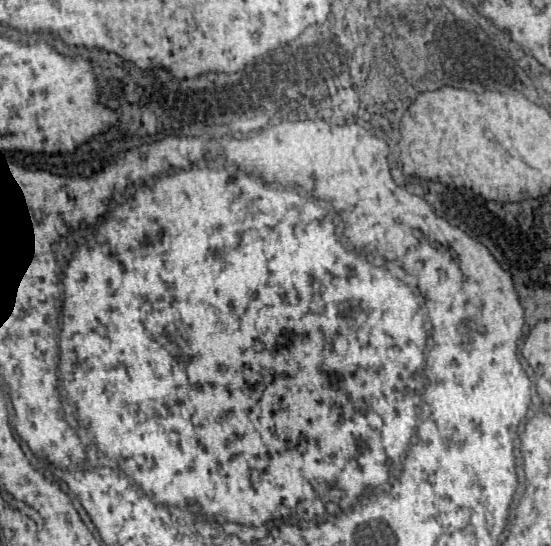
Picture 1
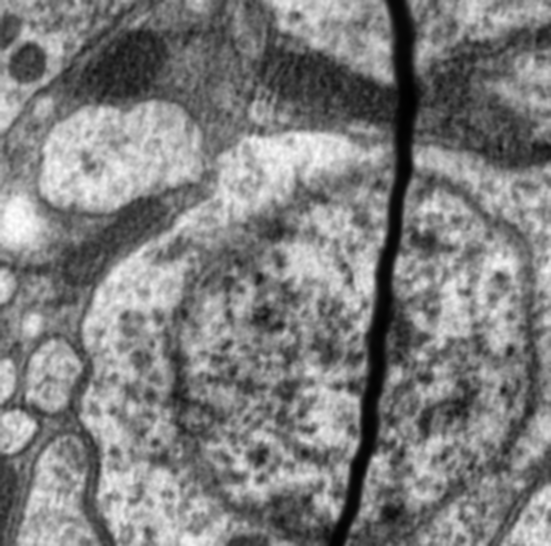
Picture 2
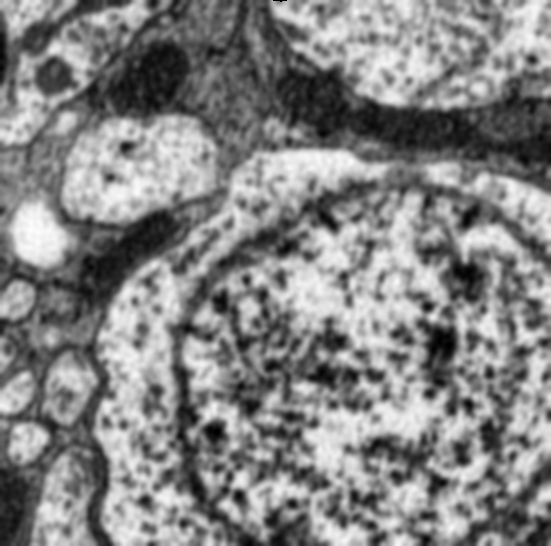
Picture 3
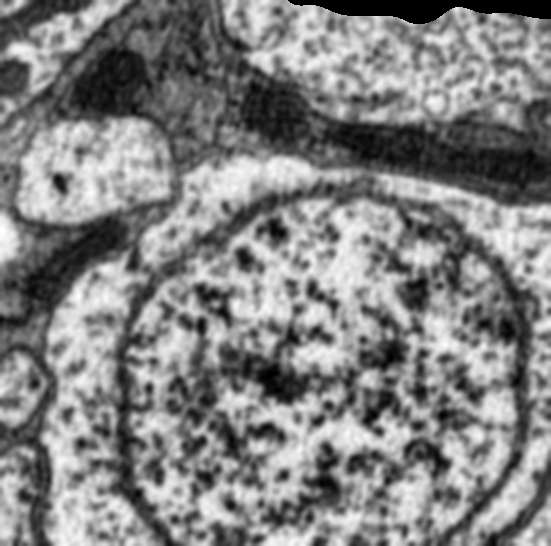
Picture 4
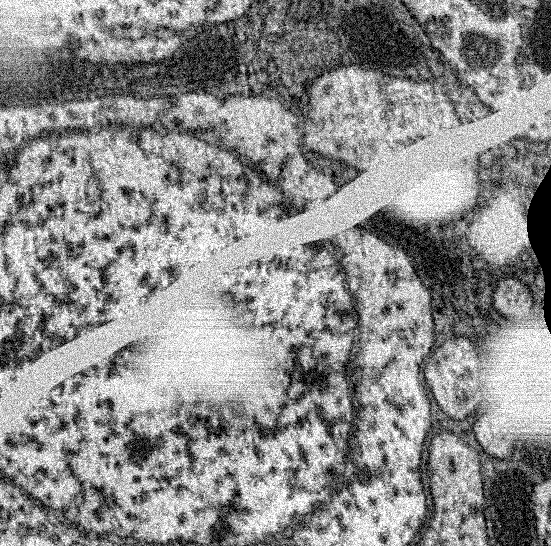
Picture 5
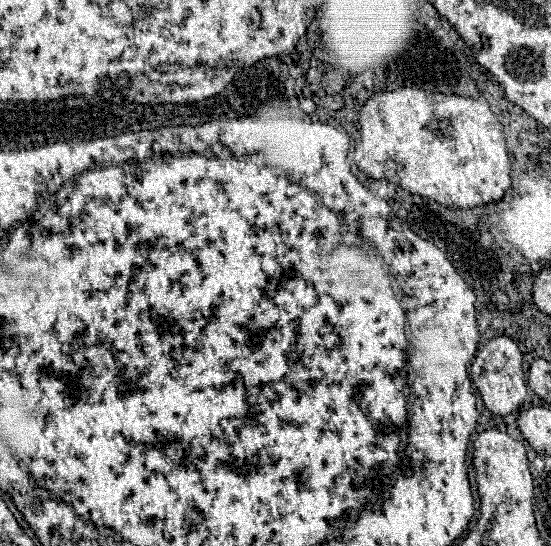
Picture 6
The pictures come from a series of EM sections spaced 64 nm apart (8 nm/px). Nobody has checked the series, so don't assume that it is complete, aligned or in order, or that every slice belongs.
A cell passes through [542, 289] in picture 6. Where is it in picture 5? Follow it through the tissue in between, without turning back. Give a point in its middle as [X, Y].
[512, 300]

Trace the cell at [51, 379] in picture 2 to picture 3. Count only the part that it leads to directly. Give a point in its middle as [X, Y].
[68, 386]

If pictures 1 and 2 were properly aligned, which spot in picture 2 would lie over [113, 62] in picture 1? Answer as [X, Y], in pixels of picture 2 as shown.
[448, 60]

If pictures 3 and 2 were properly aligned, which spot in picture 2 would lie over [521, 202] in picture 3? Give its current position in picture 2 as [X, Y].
[480, 173]

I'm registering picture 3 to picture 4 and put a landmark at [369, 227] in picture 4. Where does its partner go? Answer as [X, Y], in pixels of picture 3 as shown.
[417, 215]

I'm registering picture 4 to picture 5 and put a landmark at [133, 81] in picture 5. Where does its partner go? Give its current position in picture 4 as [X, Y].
[349, 147]

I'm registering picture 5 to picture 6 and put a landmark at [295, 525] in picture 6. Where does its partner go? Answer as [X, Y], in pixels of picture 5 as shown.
[246, 522]

